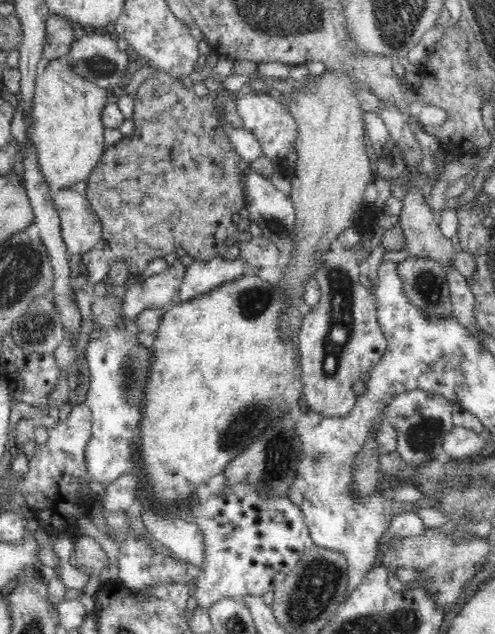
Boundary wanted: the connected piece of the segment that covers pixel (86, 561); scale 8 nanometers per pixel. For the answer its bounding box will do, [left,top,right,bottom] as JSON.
[72,534,108,576]

